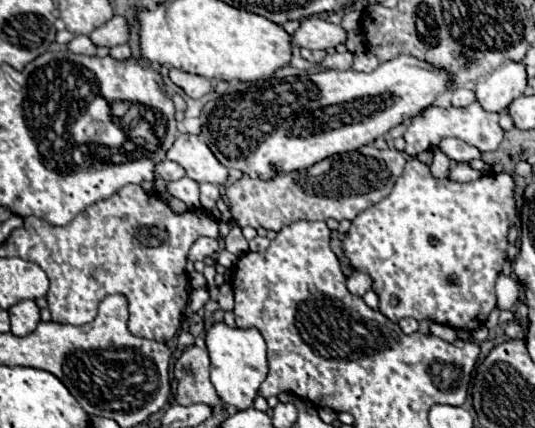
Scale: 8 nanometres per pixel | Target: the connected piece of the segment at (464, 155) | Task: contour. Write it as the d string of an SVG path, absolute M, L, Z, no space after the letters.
M447 137L443 139L439 145L437 145L449 159L461 163L461 161L473 161L473 159L479 159L481 157L481 151L477 151L475 147L467 145L465 141L461 139L453 139L453 137Z

